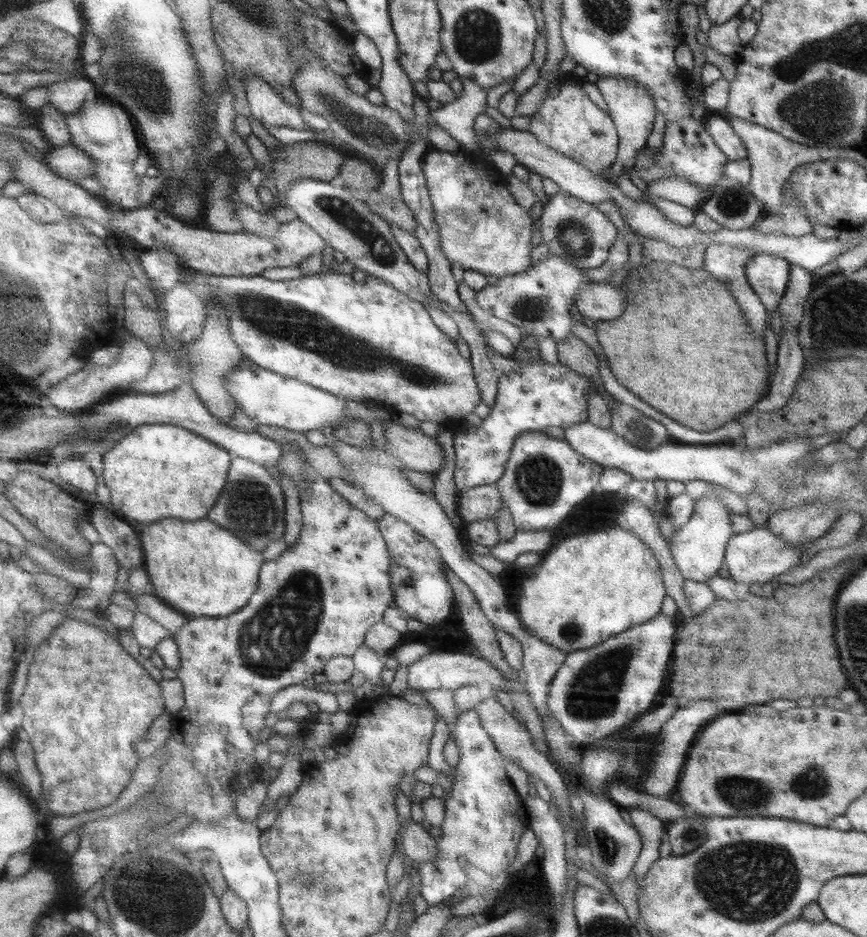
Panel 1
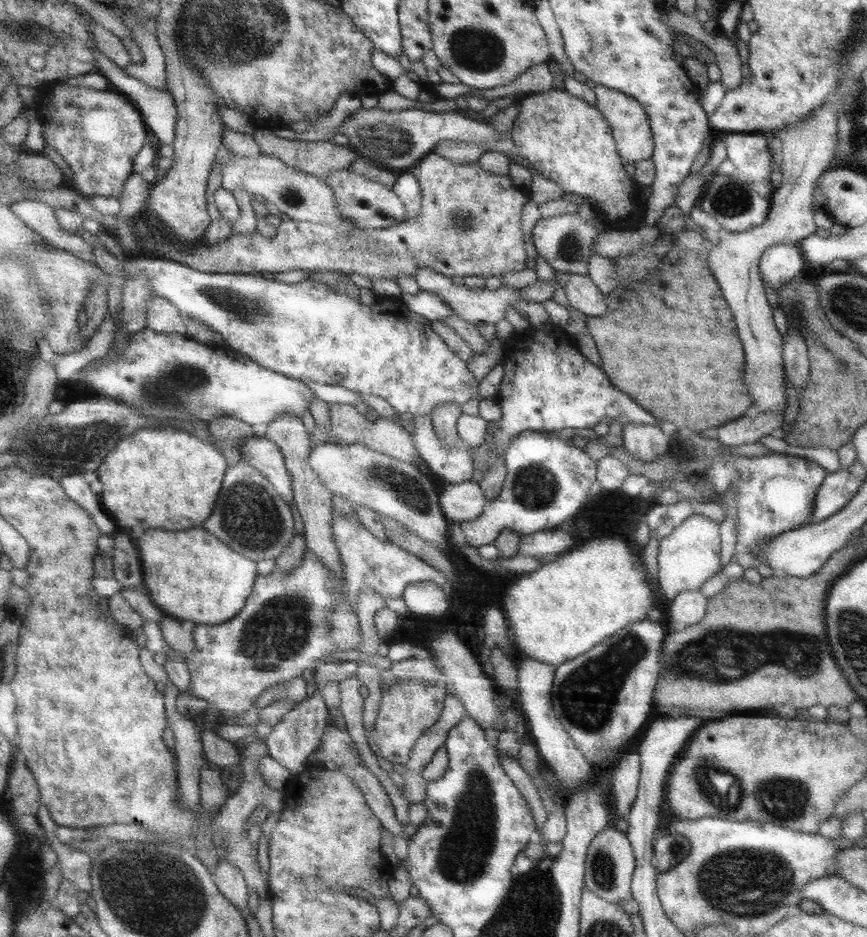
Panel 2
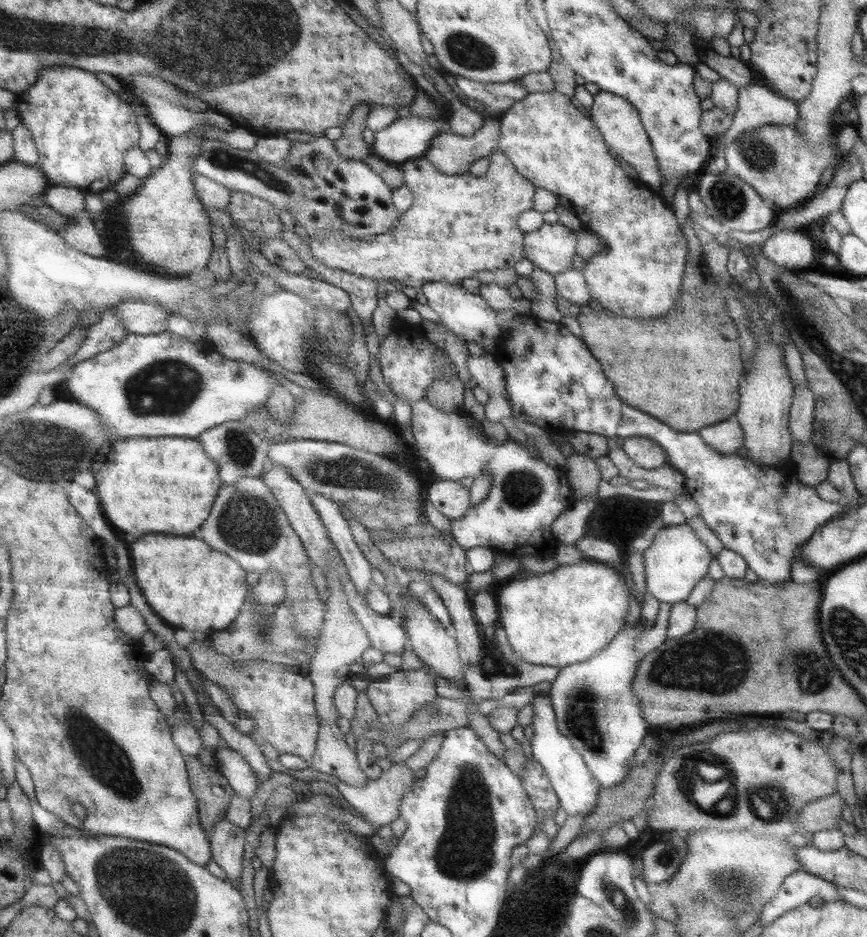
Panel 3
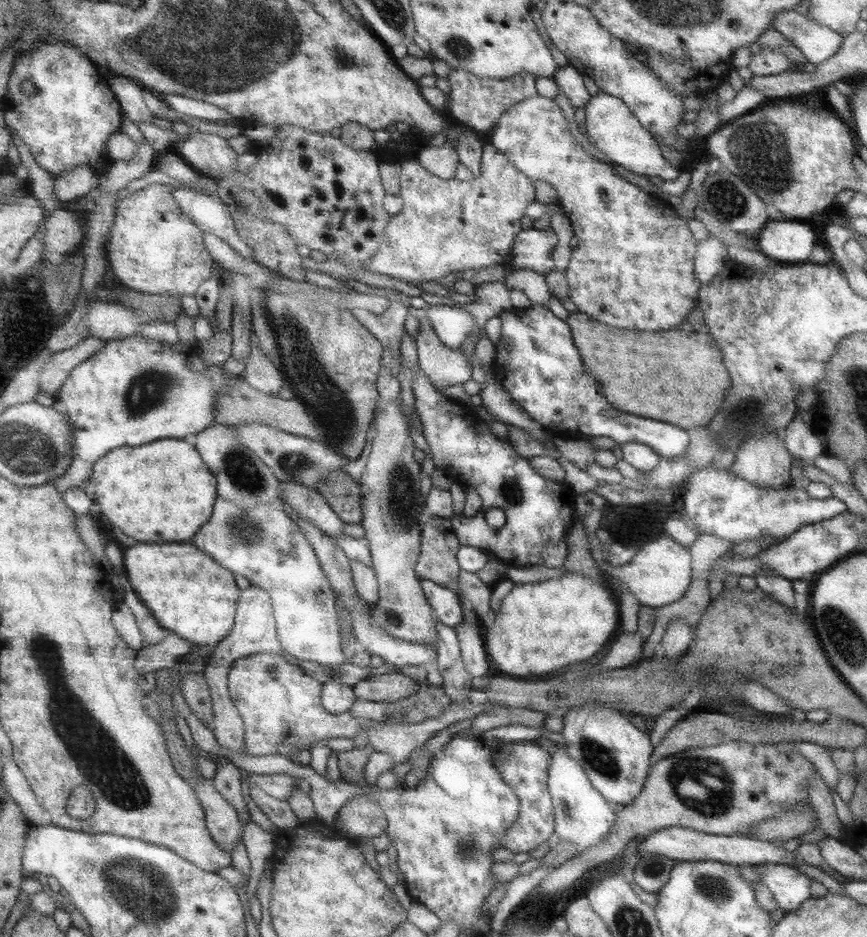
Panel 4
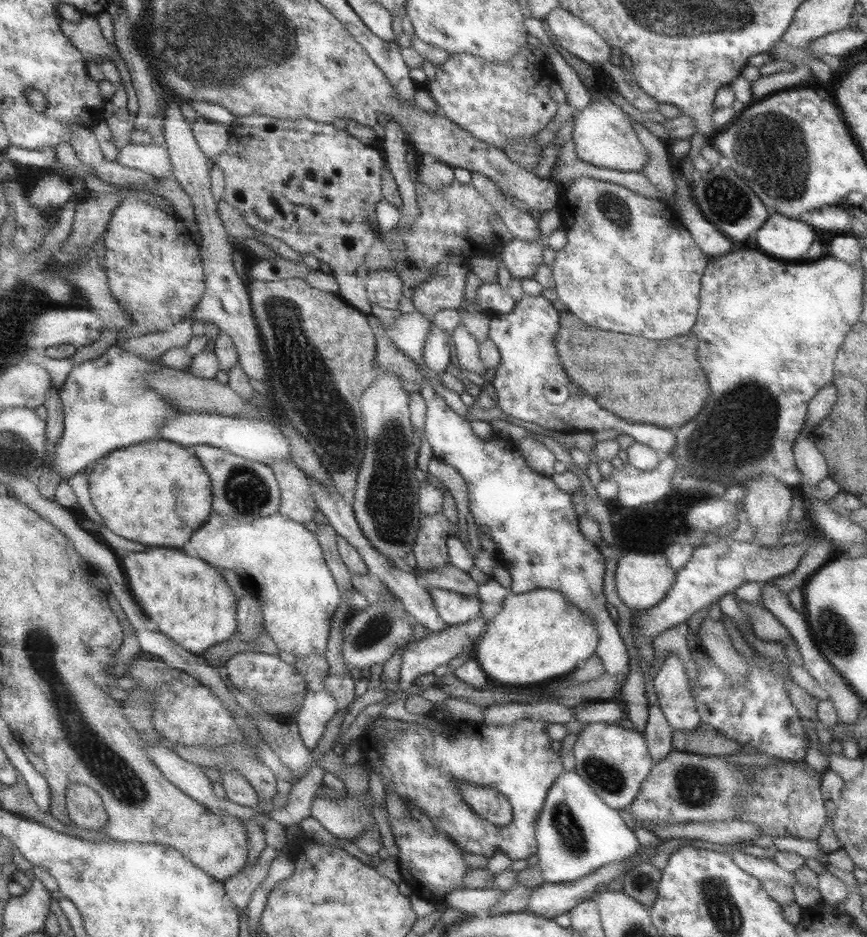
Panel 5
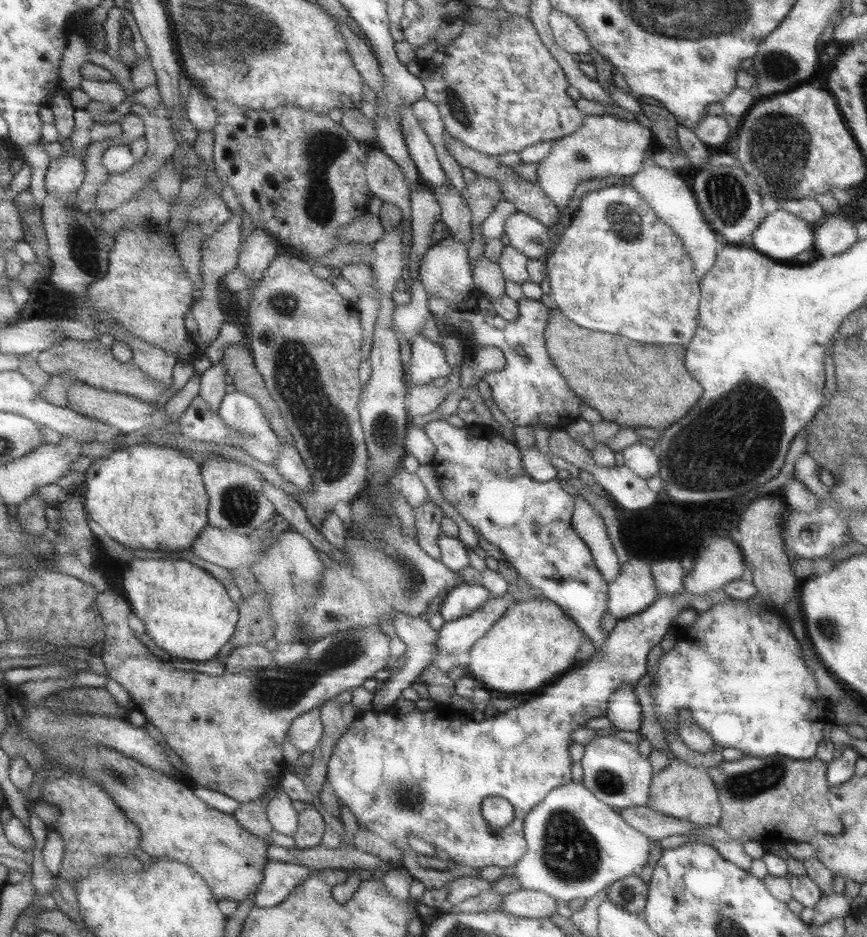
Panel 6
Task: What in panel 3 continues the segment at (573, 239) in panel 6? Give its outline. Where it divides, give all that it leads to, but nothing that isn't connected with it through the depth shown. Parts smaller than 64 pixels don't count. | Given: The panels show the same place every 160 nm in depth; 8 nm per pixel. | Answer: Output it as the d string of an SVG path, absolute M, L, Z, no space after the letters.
M552 90L551 92L536 92L529 93L528 96L520 100L513 107L508 109L500 116L500 143L499 150L506 156L509 156L512 164L519 169L520 173L523 173L528 180L533 181L536 187L547 188L549 192L554 192L559 198L564 197L570 201L572 208L574 208L575 214L582 222L582 226L585 230L593 232L596 236L600 237L600 240L604 243L603 249L598 254L587 259L586 268L582 270L585 276L589 291L591 292L592 300L597 300L602 307L612 311L613 314L620 315L626 318L646 318L646 316L662 316L662 312L668 312L676 298L680 296L680 287L682 282L682 275L684 274L685 260L688 256L688 245L686 237L683 235L683 229L680 228L676 217L674 217L674 210L668 207L659 194L652 188L649 188L645 184L641 184L640 180L631 178L622 170L618 161L610 154L609 146L604 142L604 138L600 134L600 130L596 128L593 120L588 116L585 116L574 104L572 104L568 96Z

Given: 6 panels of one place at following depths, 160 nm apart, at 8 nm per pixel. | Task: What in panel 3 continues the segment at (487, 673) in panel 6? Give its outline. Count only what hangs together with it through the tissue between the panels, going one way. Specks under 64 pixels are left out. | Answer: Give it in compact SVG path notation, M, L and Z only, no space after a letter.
M586 558L548 573L511 579L496 595L499 621L518 658L562 668L584 662L601 651L626 625L630 588L622 570Z

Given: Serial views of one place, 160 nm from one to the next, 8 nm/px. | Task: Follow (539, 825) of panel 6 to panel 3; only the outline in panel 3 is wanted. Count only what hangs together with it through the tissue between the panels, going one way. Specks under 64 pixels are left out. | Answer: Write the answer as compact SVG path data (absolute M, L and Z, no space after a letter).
M539 693L531 700L534 710L534 717L531 722L534 734L530 738L530 743L534 759L543 765L549 774L560 805L563 806L567 816L587 812L589 815L596 806L600 790L599 784L584 762L583 756L574 748L572 742L560 732L557 716L548 696L548 693Z

